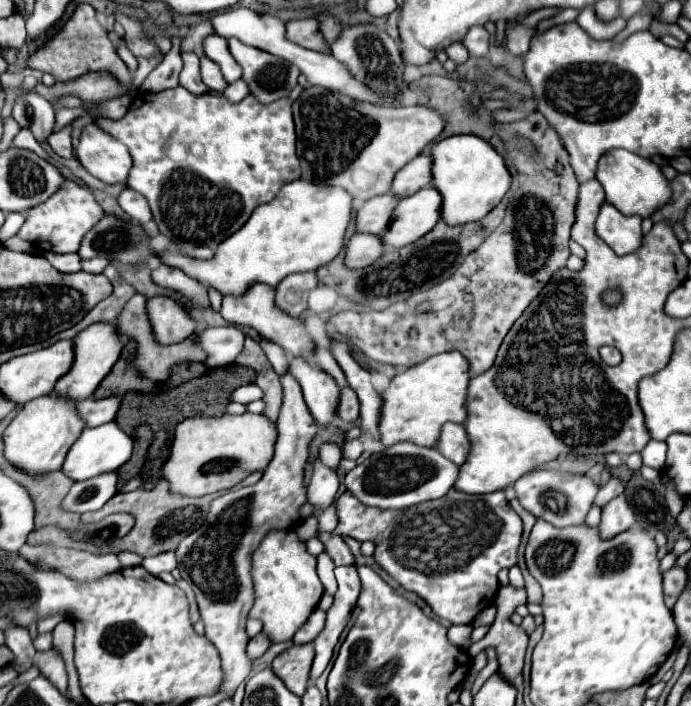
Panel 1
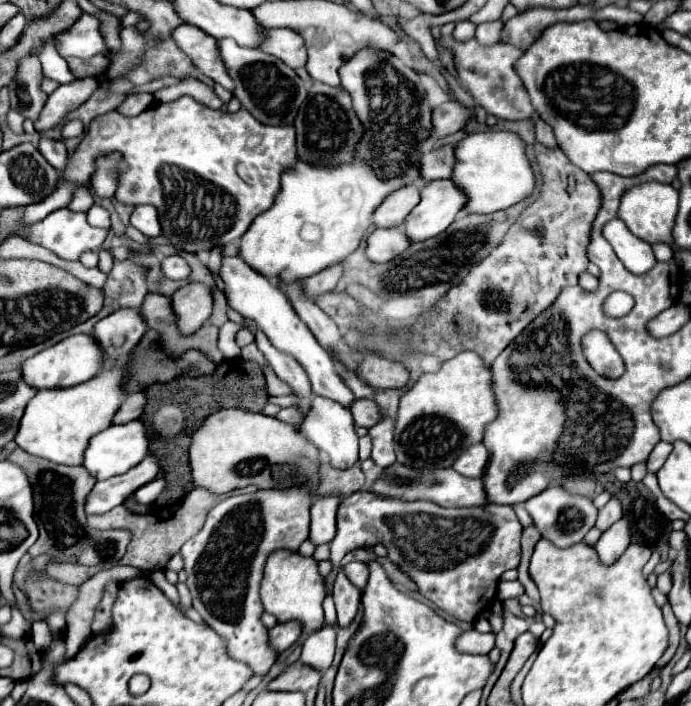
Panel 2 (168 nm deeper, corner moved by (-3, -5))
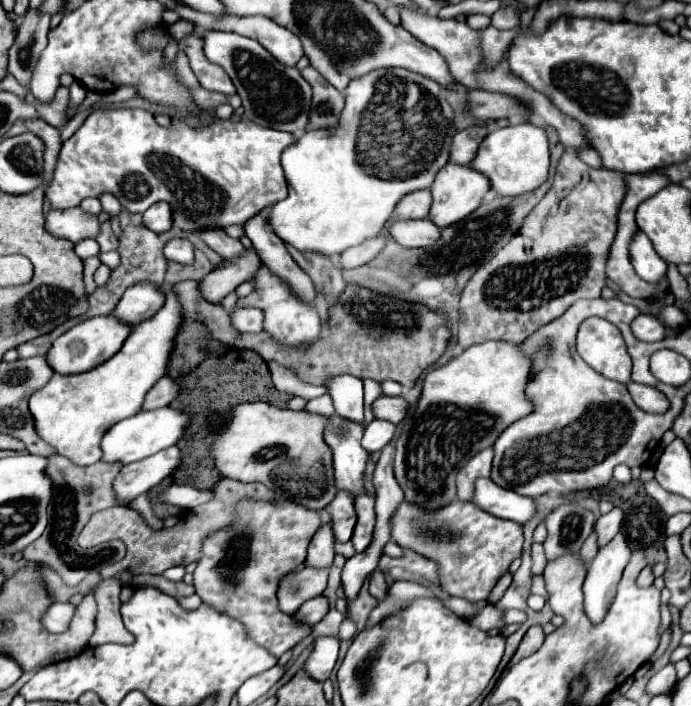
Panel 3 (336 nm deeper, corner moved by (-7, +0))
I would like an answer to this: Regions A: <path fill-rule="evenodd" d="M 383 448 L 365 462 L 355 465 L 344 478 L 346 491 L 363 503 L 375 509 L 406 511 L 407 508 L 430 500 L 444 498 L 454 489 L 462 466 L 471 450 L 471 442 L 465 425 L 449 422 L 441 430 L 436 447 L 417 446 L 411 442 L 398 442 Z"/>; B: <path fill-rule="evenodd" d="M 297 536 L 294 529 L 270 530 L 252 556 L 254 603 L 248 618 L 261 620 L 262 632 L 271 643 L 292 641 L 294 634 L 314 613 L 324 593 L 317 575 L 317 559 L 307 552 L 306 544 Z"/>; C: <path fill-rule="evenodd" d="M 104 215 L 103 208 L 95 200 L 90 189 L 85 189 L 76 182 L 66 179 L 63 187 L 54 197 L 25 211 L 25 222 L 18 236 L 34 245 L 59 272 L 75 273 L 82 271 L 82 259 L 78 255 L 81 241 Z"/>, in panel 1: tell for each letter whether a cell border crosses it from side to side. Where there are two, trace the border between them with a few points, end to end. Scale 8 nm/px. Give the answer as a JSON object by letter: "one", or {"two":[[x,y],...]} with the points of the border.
{"A":{"two":[[436,446],[447,458],[458,467]]},"B":"one","C":{"two":[[40,253],[43,250],[54,253],[77,253]]}}

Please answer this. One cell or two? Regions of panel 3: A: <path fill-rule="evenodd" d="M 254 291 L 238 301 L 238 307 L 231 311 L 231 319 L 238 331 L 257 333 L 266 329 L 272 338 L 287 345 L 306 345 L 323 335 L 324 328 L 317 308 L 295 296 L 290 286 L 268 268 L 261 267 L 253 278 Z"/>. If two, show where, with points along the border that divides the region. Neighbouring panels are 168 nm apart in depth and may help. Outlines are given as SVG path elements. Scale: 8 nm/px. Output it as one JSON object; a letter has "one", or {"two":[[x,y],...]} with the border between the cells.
{"A":{"two":[[238,306],[251,305],[256,307],[263,314],[263,328]]}}

